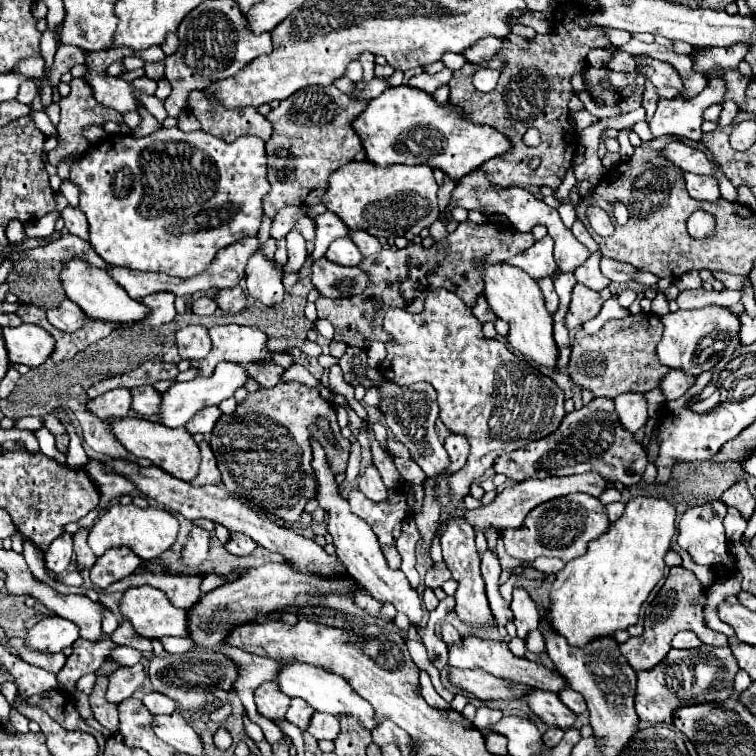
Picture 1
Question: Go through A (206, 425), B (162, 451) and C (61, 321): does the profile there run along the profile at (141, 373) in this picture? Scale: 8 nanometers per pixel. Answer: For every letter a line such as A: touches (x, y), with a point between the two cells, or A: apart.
A: apart
B: apart
C: apart

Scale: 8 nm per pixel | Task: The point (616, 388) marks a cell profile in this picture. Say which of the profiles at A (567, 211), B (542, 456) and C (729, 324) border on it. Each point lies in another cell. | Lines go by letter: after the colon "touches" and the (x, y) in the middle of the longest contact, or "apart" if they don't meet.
A: apart
B: touches (603, 397)
C: touches (657, 344)

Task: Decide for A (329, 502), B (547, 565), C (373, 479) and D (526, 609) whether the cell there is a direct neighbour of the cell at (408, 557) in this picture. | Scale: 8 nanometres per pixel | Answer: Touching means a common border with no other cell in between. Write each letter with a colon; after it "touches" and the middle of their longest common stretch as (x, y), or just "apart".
A: touches (407, 579)
B: apart
C: apart
D: apart

